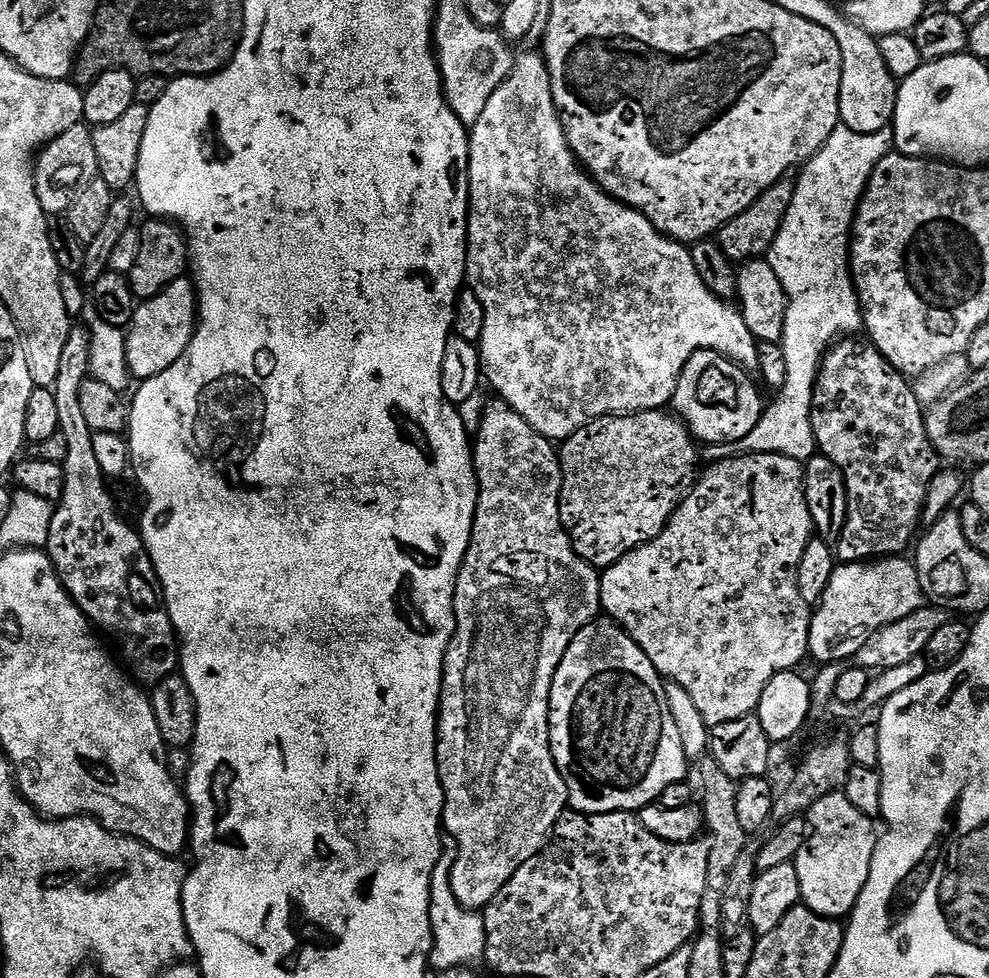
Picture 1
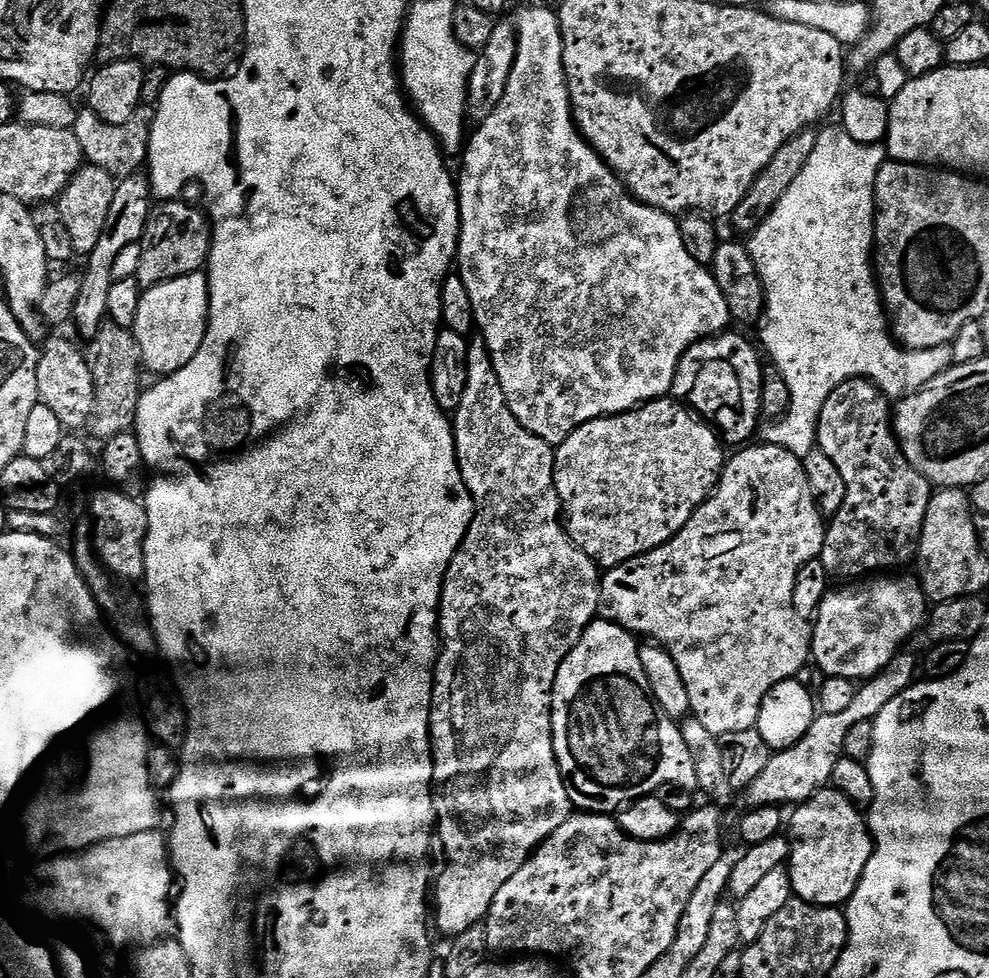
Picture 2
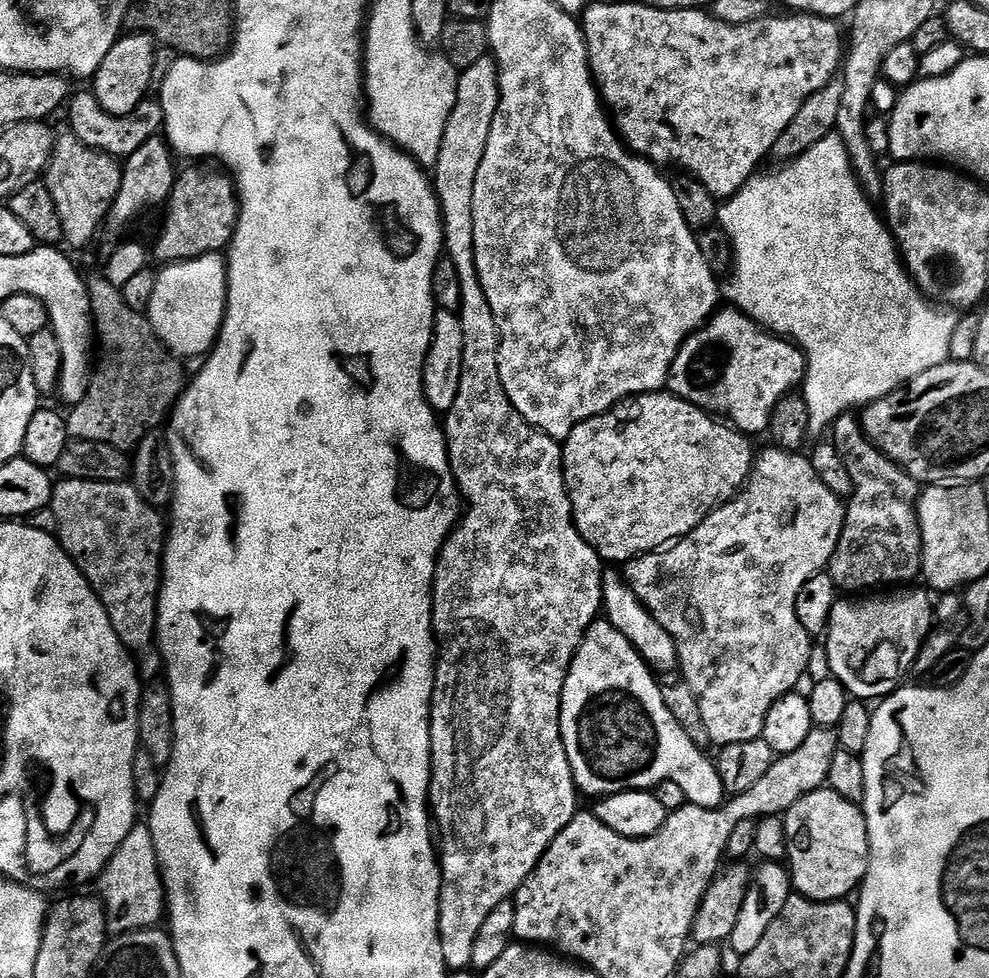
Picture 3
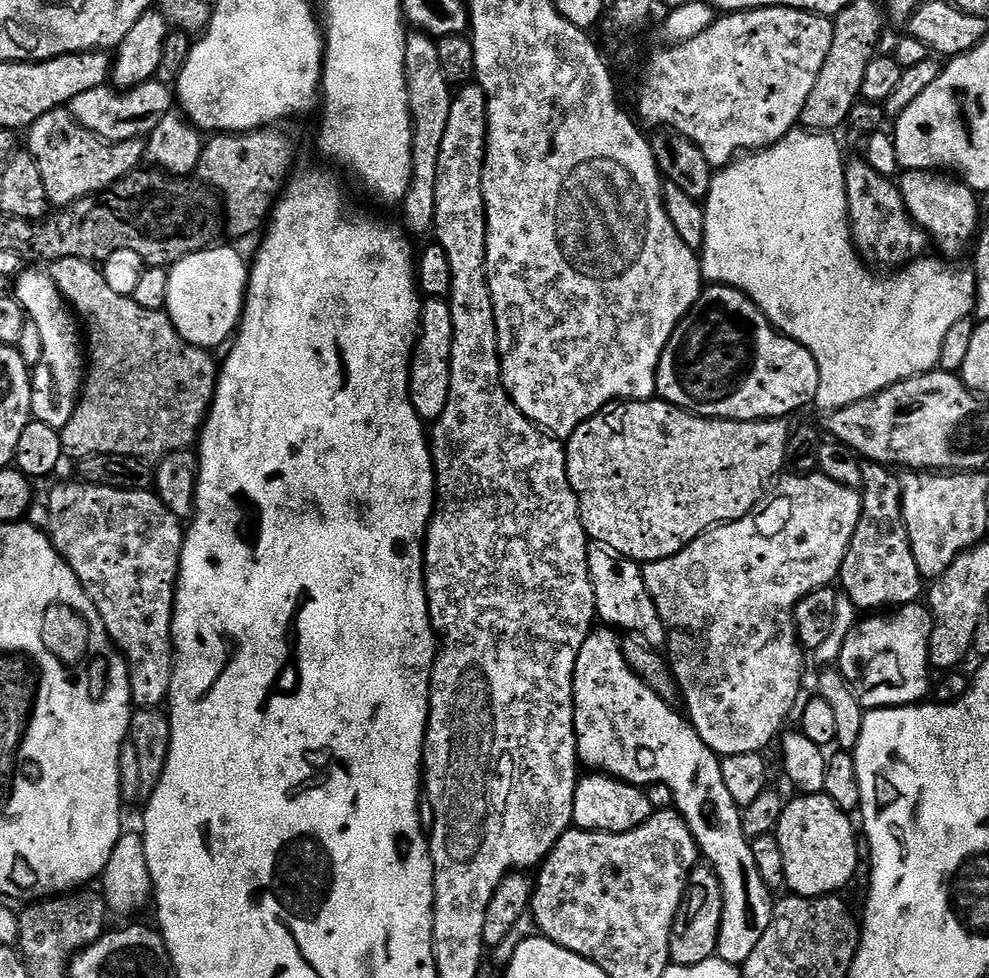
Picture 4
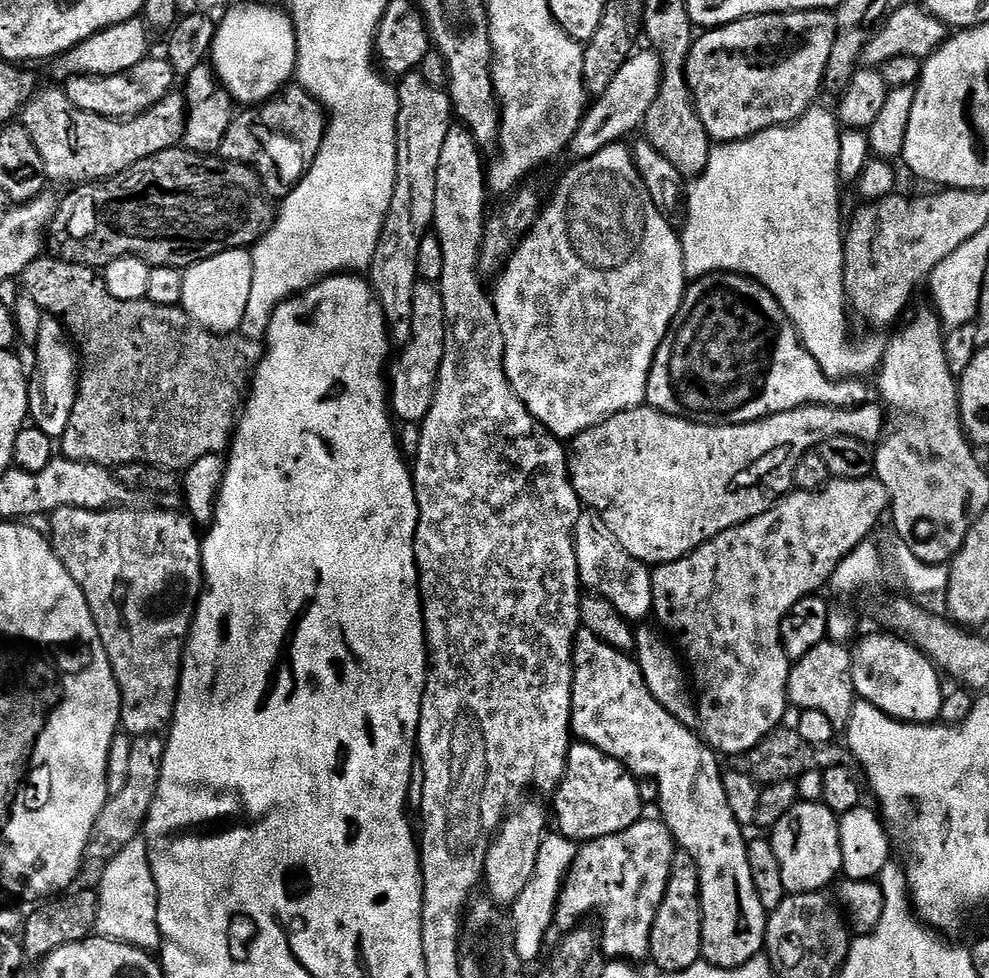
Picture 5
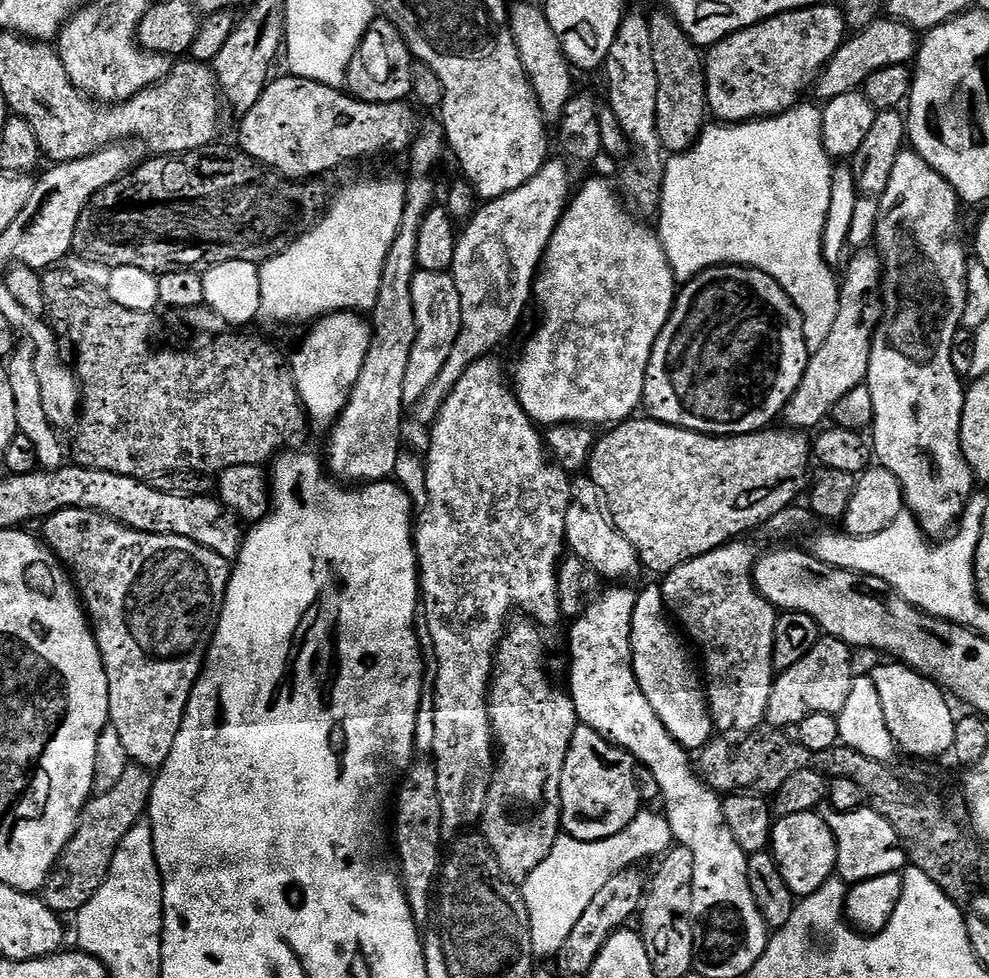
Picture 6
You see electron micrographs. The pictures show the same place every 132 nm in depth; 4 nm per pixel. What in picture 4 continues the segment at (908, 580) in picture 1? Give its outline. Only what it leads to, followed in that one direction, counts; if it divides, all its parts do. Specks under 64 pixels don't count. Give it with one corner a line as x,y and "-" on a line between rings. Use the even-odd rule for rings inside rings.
917,602
914,604
905,604
899,610
892,610
887,613
888,616
885,620
864,620
860,624
860,628
853,627
850,635
844,640
844,651
842,653
842,671
844,677
848,679
848,683
852,685
853,690
856,692
857,698
860,699
861,704
864,705
865,709
871,710
874,708
901,708
904,704
915,704
923,701
924,696
929,695
930,684
928,688
928,643
930,642
930,634
932,633
932,622
931,619
926,618
926,608
923,603

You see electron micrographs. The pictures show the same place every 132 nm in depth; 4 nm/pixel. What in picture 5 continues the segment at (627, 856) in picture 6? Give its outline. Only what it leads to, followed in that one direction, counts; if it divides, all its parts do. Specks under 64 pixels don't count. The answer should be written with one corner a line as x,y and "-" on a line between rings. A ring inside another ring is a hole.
545,835
542,850
538,850
538,866
534,866
534,878
530,878
526,890
522,890
522,898
518,898
518,902
510,908
512,928
516,932
516,953
520,960
531,962
539,958
548,931
553,931
560,891
564,888
564,879
568,877
568,871
576,860
577,851
577,845
564,836

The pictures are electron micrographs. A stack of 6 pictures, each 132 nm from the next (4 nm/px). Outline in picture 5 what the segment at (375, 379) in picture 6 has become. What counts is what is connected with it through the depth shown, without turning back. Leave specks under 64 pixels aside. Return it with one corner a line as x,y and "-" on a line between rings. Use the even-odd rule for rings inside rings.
419,70
399,77
396,93
398,166
394,198
390,198
390,210
374,250
370,283
384,311
391,343
403,346
412,336
414,290
418,283
418,246
432,228
434,194
438,190
438,161
442,155
442,145
446,143
446,134
450,134
454,126
454,105
451,95
445,89
430,86

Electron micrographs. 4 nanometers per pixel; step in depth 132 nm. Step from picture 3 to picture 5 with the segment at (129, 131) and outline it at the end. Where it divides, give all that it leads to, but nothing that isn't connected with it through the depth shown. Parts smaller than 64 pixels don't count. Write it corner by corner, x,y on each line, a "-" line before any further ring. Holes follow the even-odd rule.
149,58
143,60
134,70
123,72
117,76
74,76
63,85
64,92
78,106
78,110
86,110
86,114
98,114
111,120
129,120
149,112
158,102
173,95
178,77
167,59

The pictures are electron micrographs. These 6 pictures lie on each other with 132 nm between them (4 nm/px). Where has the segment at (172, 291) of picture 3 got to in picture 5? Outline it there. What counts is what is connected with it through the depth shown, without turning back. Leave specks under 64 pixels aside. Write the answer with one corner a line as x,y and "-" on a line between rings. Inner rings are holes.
247,248
230,250
214,258
206,258
183,269
182,298
180,304
196,323
217,334
232,334
246,314
246,302
250,302
250,282
254,282
252,253

